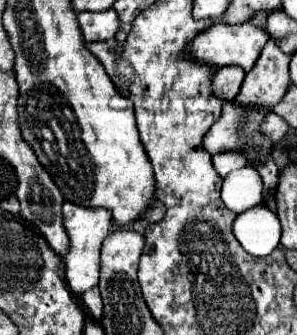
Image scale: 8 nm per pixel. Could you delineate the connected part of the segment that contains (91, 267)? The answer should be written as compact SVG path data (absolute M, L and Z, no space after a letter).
M65 200L63 226L71 240L71 250L69 250L67 258L63 258L65 268L67 268L69 288L73 290L73 294L81 296L99 284L99 250L101 250L105 236L111 232L113 214L107 208L89 208L89 206L79 206L79 204Z

